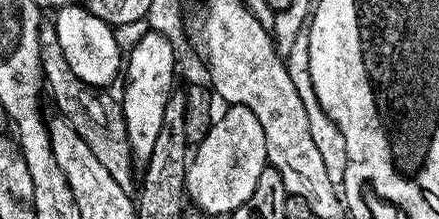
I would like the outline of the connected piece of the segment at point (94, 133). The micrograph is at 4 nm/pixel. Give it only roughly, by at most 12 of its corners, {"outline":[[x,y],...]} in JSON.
{"outline":[[54,22],[39,25],[39,62],[58,109],[130,190],[135,169],[122,102],[81,81]]}

